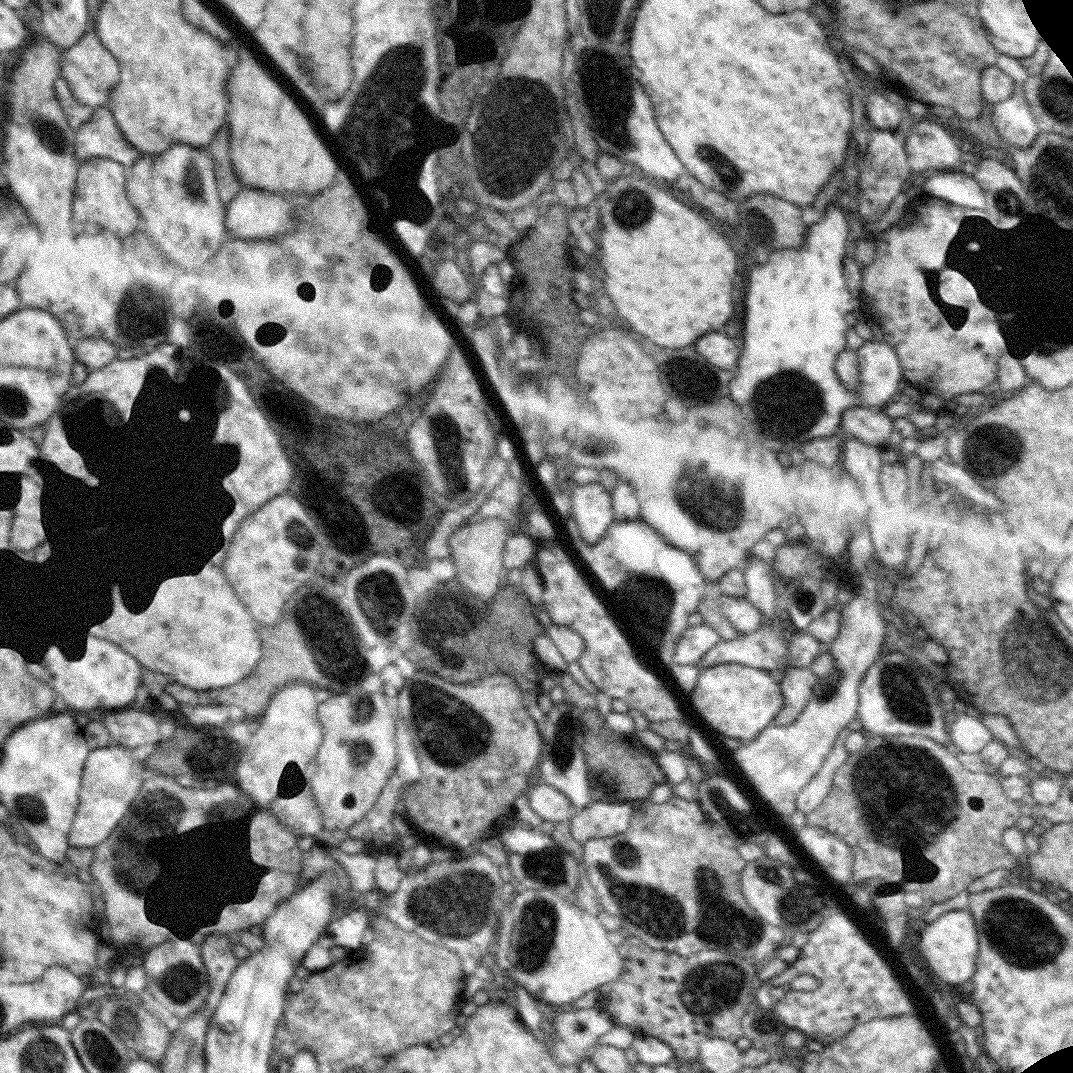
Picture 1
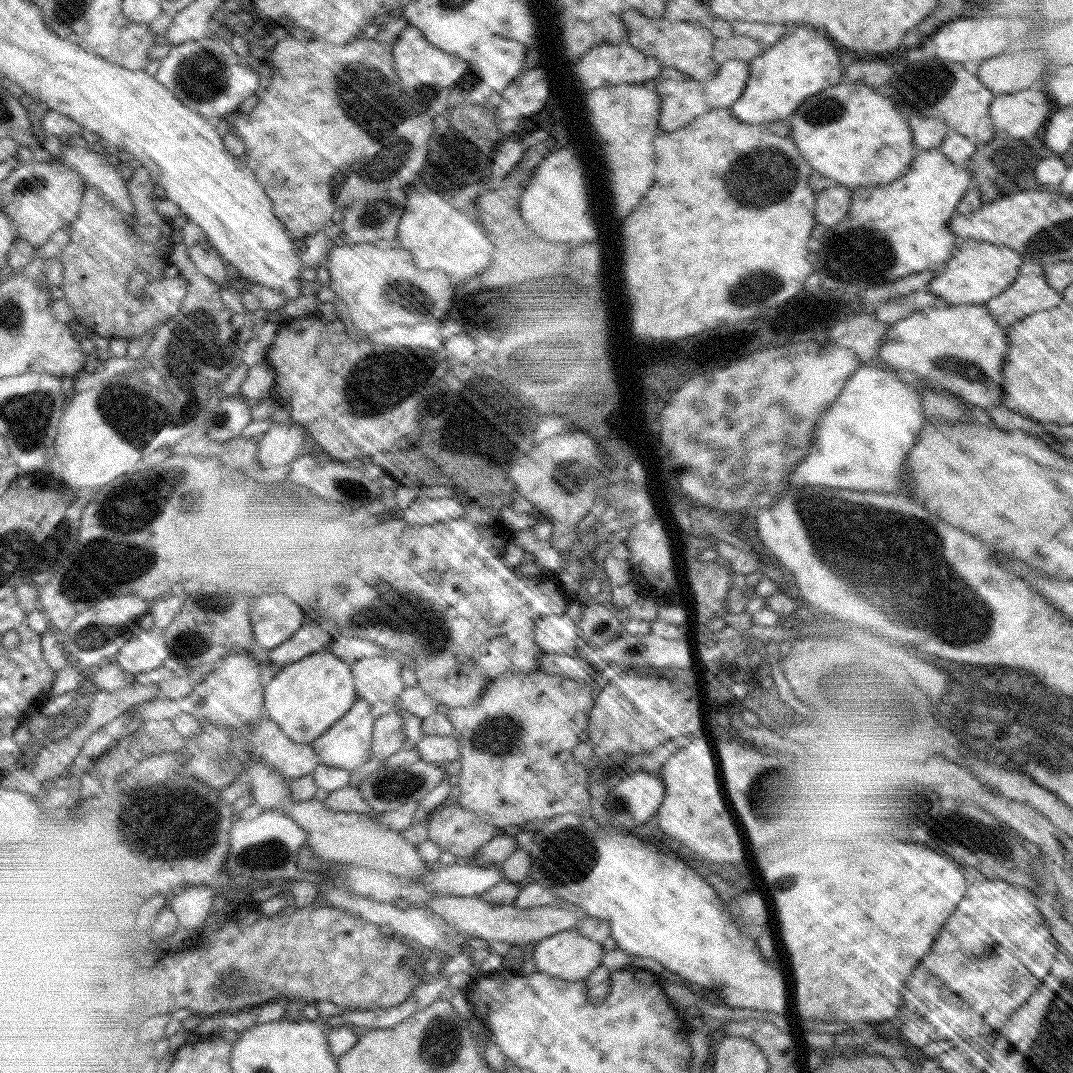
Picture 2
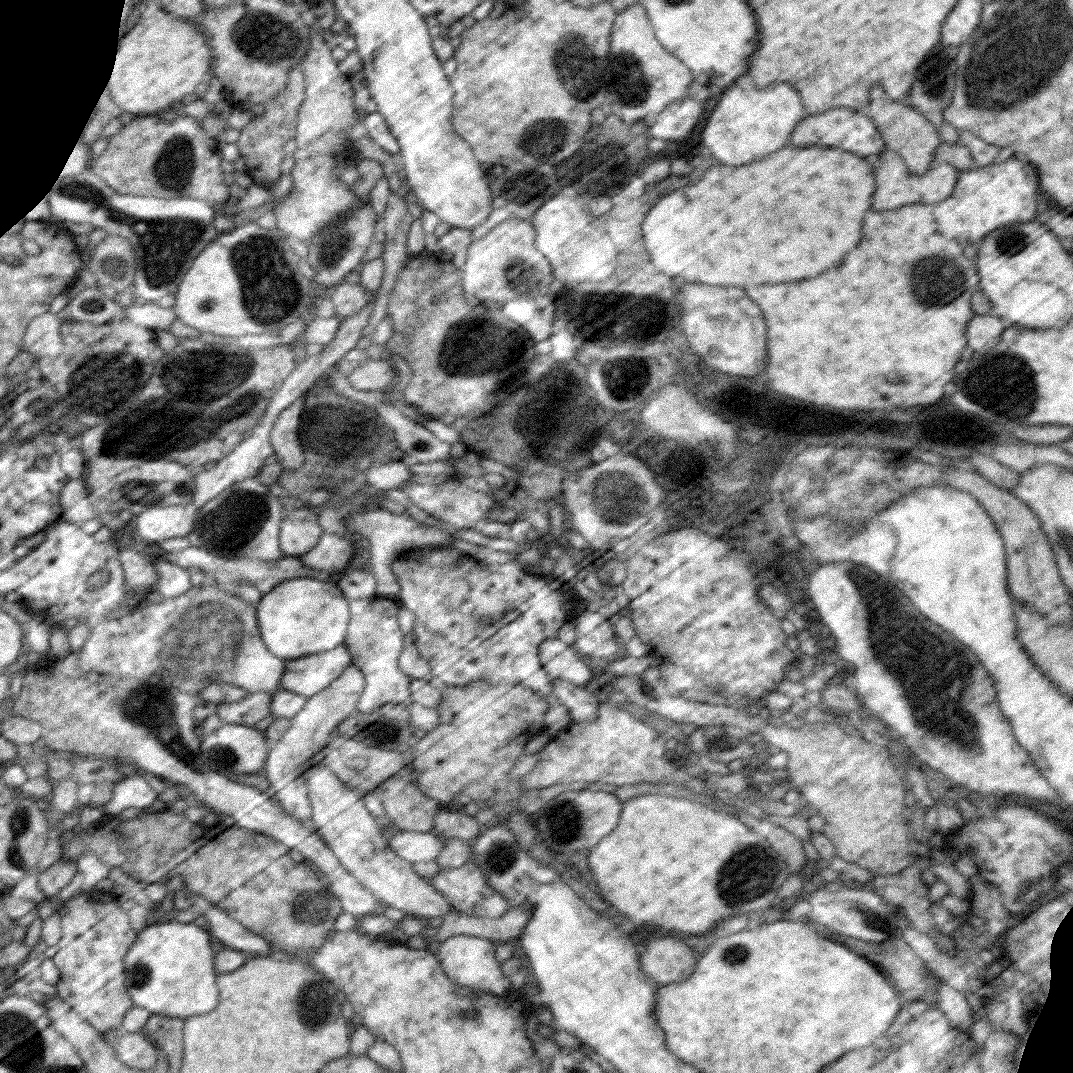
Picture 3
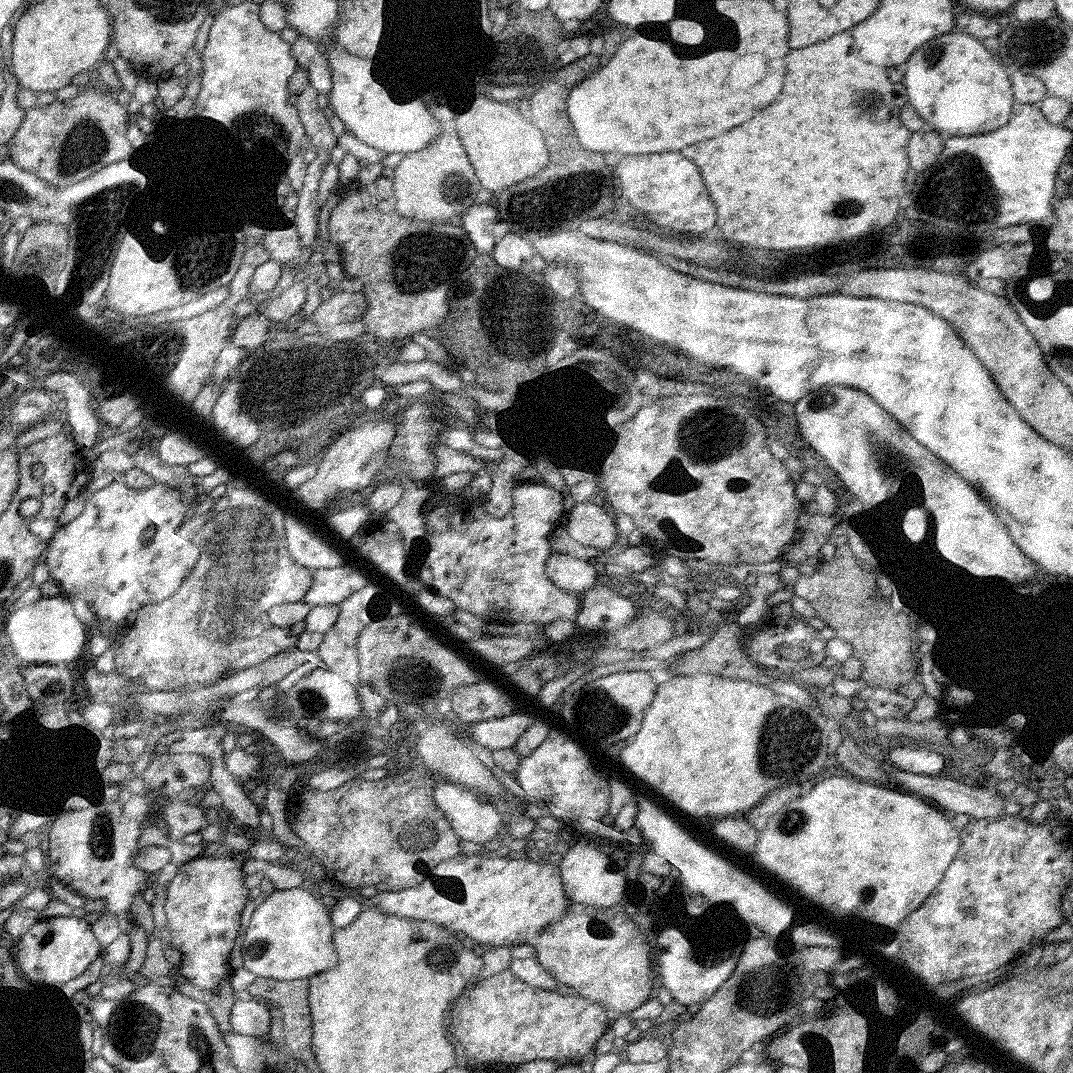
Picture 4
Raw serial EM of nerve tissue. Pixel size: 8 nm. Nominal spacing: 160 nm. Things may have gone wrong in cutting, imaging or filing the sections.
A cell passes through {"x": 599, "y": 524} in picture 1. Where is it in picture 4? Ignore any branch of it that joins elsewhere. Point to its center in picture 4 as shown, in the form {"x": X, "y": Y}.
{"x": 577, "y": 576}

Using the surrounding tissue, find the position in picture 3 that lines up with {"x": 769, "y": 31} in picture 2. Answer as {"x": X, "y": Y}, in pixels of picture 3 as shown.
{"x": 984, "y": 141}

